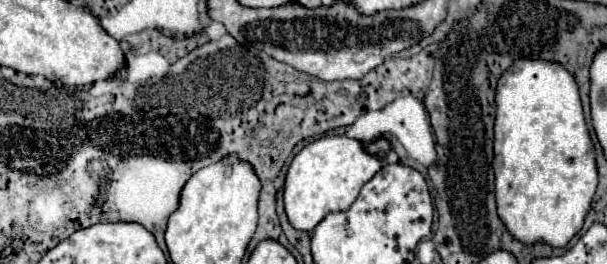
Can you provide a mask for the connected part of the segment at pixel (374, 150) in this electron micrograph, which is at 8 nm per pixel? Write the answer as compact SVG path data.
M376 139L376 141L372 141L372 143L364 143L364 147L366 147L368 153L378 155L380 159L390 151L390 143L388 143L386 139Z

